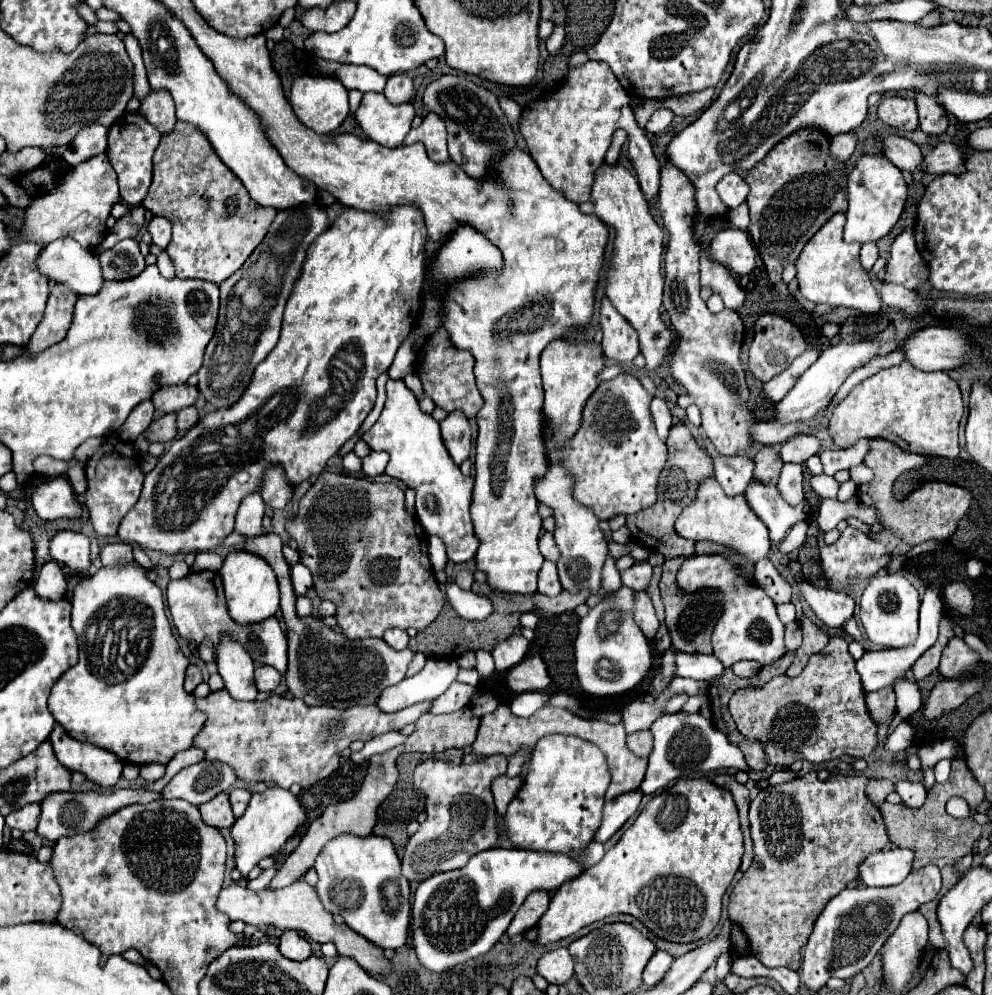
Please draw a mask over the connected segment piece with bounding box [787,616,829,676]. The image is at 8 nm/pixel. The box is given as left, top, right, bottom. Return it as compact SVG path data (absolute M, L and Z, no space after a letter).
M801 616L799 624L801 624L801 630L803 630L803 644L795 652L793 664L787 668L787 676L799 676L801 670L805 668L805 664L807 664L807 658L811 654L817 654L819 650L823 650L823 646L829 642L827 632L821 630L819 626L815 626L807 616Z

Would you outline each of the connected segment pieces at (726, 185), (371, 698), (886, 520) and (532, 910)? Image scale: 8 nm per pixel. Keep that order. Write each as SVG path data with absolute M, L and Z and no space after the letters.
M731 172L717 182L717 192L719 192L719 198L723 200L723 204L729 210L733 210L733 208L737 208L739 204L745 202L749 188L747 188L747 182L739 174Z
M267 532L263 536L247 538L243 550L261 556L273 568L273 572L277 576L279 590L281 590L281 612L283 612L283 618L285 618L285 624L287 624L287 638L289 638L289 668L287 668L285 680L287 680L287 686L289 686L289 690L295 698L301 698L305 704L311 704L311 706L321 704L321 706L331 706L331 708L345 710L345 708L351 708L355 704L375 704L385 688L389 688L389 686L393 686L393 684L397 684L405 678L407 664L413 656L411 650L393 650L381 638L365 638L365 640L361 640L361 638L355 640L353 638L353 640L349 640L347 636L327 628L321 618L313 618L313 616L299 618L297 616L297 610L295 610L297 596L295 596L295 590L293 590L293 584L291 584L291 566L283 558L281 538L277 534Z
M871 440L869 452L863 462L875 472L875 480L861 484L857 490L857 498L867 506L877 508L883 528L893 532L895 536L899 536L909 546L919 546L927 540L943 540L943 542L949 540L957 528L957 520L963 518L963 514L973 504L971 492L967 492L961 486L951 486L951 484L943 484L943 482L925 482L925 484L919 484L919 488L923 488L923 492L911 490L911 496L915 496L915 500L923 500L923 504L919 504L919 516L905 516L905 506L903 506L905 498L899 500L895 496L895 482L903 472L923 468L925 456L905 452L887 440Z
M533 892L525 902L523 906L519 908L515 920L511 922L509 930L507 930L507 936L513 936L513 934L523 934L527 930L531 930L539 918L547 912L549 908L549 900L551 896L547 892Z

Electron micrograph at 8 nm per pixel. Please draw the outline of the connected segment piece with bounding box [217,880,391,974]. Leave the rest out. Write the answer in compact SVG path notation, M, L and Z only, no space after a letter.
M297 880L291 886L285 886L281 890L261 890L253 892L245 886L231 884L229 888L223 888L217 900L219 912L225 912L231 916L231 920L241 920L245 924L253 926L279 926L279 928L289 928L289 930L299 930L311 936L313 942L333 942L337 946L339 956L349 956L355 962L361 964L367 972L375 974L387 974L391 970L389 960L383 956L383 950L379 946L373 946L367 942L363 936L347 928L347 924L337 924L333 916L323 908L319 896L315 894L313 886L309 886L305 880Z

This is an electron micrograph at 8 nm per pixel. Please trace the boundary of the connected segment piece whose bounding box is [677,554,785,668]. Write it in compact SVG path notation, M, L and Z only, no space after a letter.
M695 554L681 564L677 572L677 586L683 594L693 594L699 590L717 590L723 594L723 612L713 628L711 644L715 658L721 660L725 668L739 660L755 660L765 666L785 654L785 626L777 616L775 602L755 584L755 580L741 576L731 560L723 558L721 554Z

